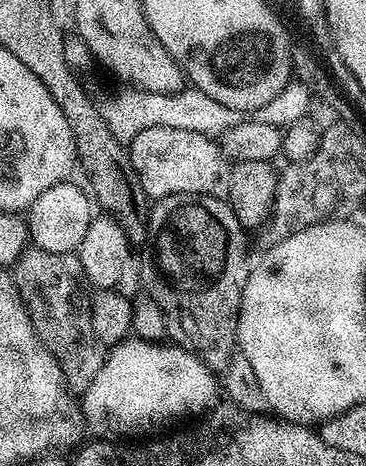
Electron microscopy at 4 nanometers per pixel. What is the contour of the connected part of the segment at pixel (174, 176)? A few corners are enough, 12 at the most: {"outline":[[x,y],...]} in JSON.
{"outline":[[144,128],[128,142],[147,199],[226,198],[215,139]]}

